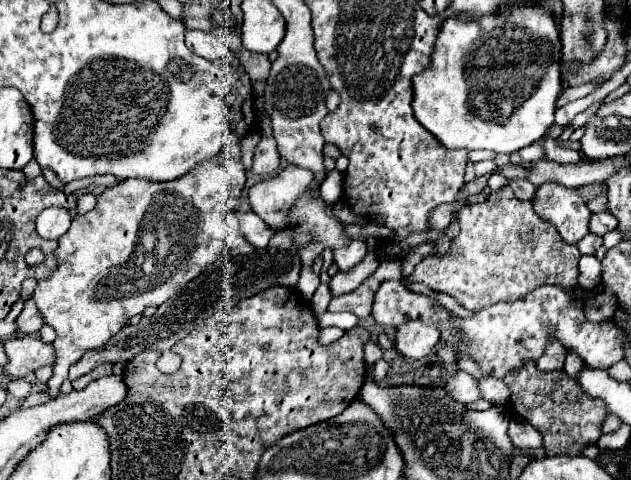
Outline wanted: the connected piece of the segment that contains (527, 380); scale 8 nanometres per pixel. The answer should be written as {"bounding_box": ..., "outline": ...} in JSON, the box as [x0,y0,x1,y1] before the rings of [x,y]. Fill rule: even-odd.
{"bounding_box":[504,365,608,455],"outline":[[[526,365],[520,369],[520,373],[512,373],[512,377],[506,377],[504,381],[512,391],[508,409],[524,417],[534,429],[542,433],[546,455],[578,455],[584,445],[598,441],[602,423],[608,415],[606,403],[580,391],[580,385],[564,371],[544,373],[538,371],[536,365]]]}

